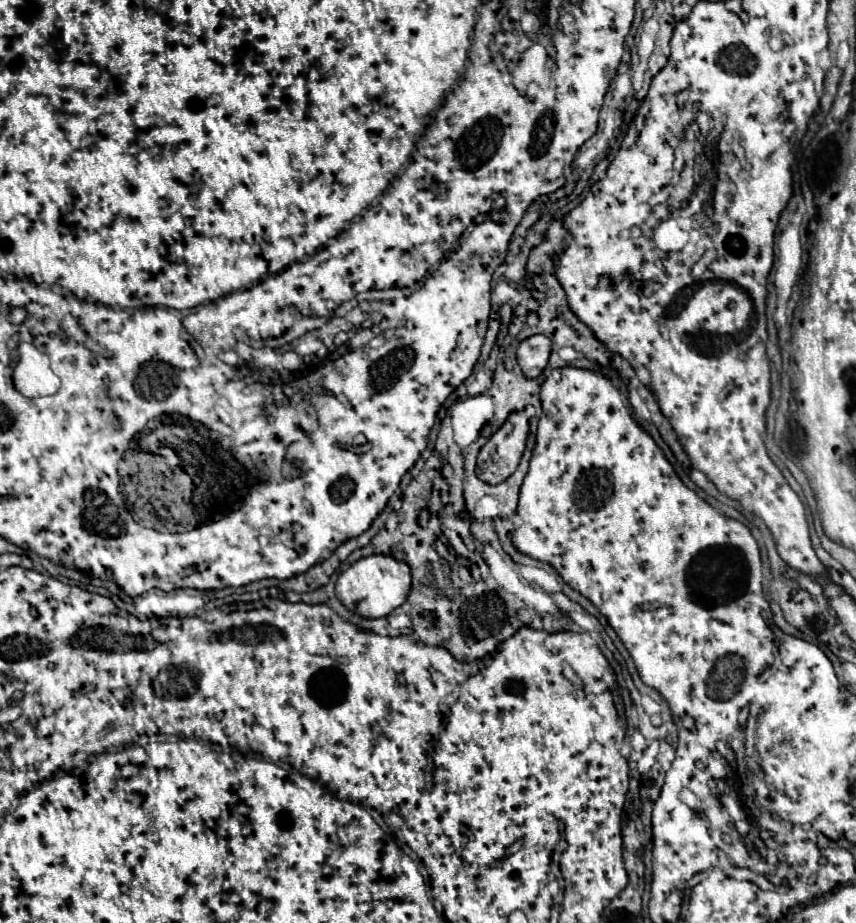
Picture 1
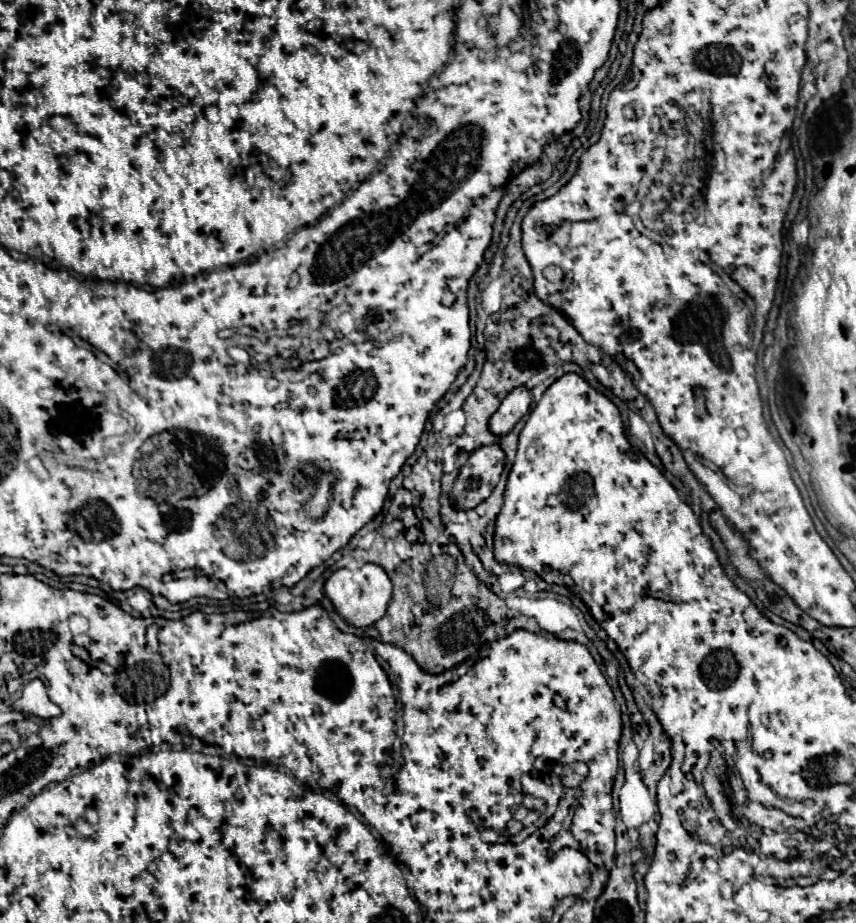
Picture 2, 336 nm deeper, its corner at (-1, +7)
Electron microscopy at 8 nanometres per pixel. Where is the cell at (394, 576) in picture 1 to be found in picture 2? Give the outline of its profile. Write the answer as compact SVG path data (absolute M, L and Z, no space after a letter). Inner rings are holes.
M364 563L362 567L350 571L350 569L338 569L334 571L326 585L324 591L328 595L328 599L334 603L336 611L354 627L368 627L372 623L376 623L378 619L384 617L386 607L392 599L392 581L388 577L388 573L376 565L376 563Z

